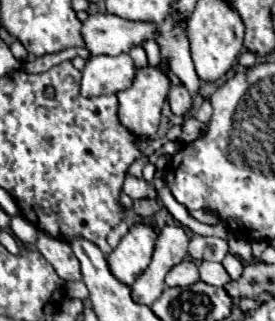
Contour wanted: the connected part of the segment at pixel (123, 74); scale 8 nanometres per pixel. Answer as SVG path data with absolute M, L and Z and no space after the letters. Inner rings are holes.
M128 54L92 56L82 70L82 96L118 94L128 90L134 82L134 62Z

